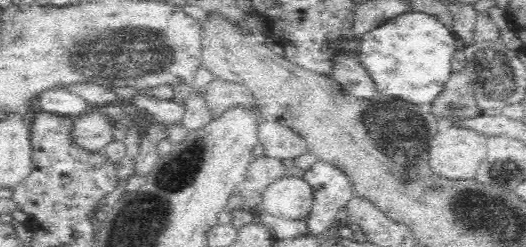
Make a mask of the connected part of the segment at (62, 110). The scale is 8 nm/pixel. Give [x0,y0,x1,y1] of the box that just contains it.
[35,88,91,119]

